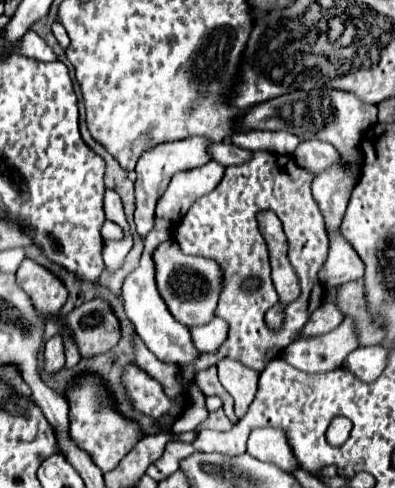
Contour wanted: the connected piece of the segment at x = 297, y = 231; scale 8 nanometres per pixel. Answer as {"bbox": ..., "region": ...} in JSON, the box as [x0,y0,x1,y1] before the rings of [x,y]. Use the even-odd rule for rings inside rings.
{"bbox":[172,152,329,434],"region":[[[255,152],[249,162],[241,166],[229,166],[217,188],[201,196],[175,226],[173,236],[185,254],[213,258],[221,264],[223,292],[215,314],[229,322],[229,336],[219,348],[219,354],[215,356],[203,354],[193,368],[181,370],[181,380],[185,380],[185,386],[189,390],[190,404],[172,426],[176,434],[195,430],[209,414],[205,397],[200,390],[195,390],[196,384],[193,379],[195,372],[213,366],[223,356],[239,360],[253,370],[263,370],[273,356],[279,356],[289,344],[293,344],[299,338],[299,332],[307,322],[307,318],[311,316],[311,312],[322,304],[326,296],[325,288],[321,286],[317,274],[323,262],[327,260],[329,238],[323,224],[323,216],[317,208],[317,202],[311,196],[311,182],[313,174],[299,168],[291,156]],[[265,210],[277,212],[279,220],[283,222],[283,232],[289,242],[289,260],[301,282],[301,296],[285,307],[285,324],[275,334],[267,328],[263,320],[265,312],[279,302],[279,296],[271,282],[268,246],[259,232],[257,222],[257,214]],[[251,276],[259,278],[259,288],[255,288],[253,292],[243,288],[243,284]]]}

